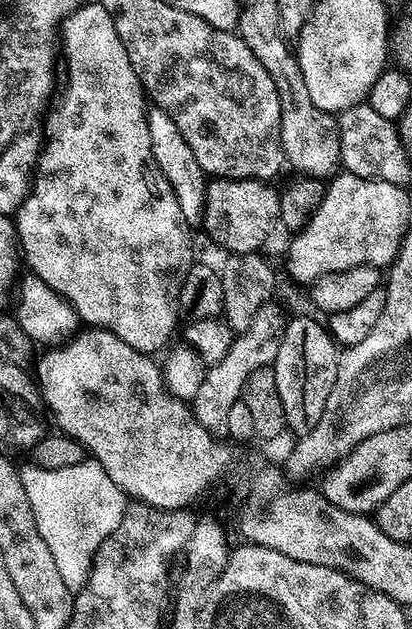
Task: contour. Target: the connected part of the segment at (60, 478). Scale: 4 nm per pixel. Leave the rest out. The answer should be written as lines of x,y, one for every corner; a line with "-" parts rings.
86,458
79,466
63,466
63,470
43,470
36,466
20,469
23,490
31,502
39,530
55,554
55,566
63,574
63,582
71,589
79,589
89,581
89,571
101,543
115,534
115,526
123,518
127,507
125,491
103,470
99,461

